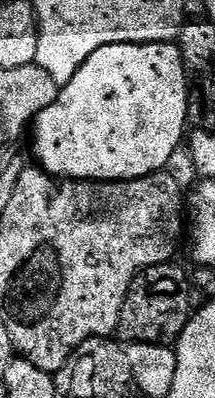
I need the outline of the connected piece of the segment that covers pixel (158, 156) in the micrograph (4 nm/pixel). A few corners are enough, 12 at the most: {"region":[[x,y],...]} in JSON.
{"region":[[178,44],[93,51],[33,122],[68,181],[164,172],[189,129]]}

